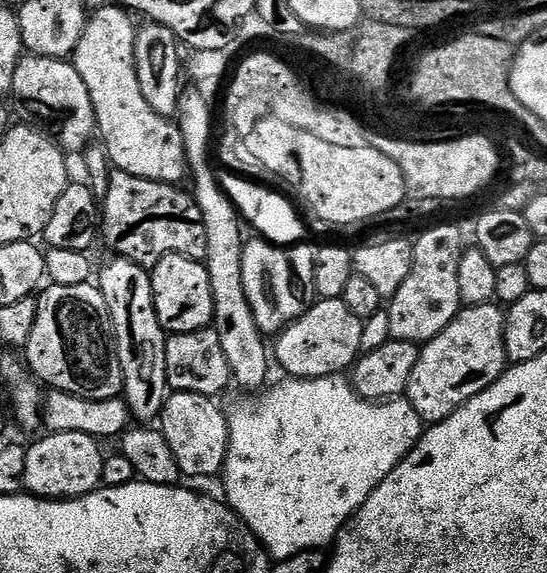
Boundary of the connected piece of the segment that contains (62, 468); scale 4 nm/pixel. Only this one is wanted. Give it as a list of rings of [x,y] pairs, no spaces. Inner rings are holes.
[[[48,432],[45,438],[37,440],[33,446],[26,449],[26,476],[24,490],[35,494],[38,498],[59,500],[62,498],[81,498],[97,489],[102,483],[102,468],[104,467],[105,451],[100,451],[101,443],[82,432]]]

